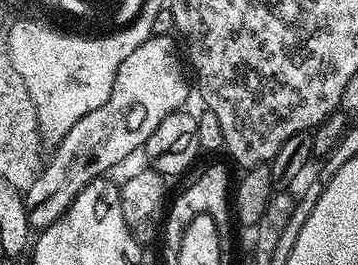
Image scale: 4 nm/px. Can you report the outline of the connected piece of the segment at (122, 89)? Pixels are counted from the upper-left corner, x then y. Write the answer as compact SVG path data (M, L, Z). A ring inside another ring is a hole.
M152 35L138 48L134 48L119 65L107 104L99 110L89 110L85 113L59 142L49 157L42 175L31 185L25 197L26 214L31 229L41 230L56 222L68 210L69 204L77 198L78 192L86 184L92 183L95 178L103 177L114 165L124 161L135 151L137 153L166 116L172 115L174 111L181 110L188 104L192 88L181 51L179 54L173 40L175 39L171 35Z

